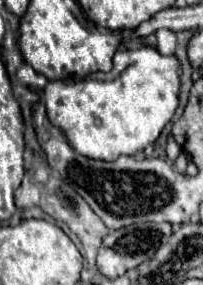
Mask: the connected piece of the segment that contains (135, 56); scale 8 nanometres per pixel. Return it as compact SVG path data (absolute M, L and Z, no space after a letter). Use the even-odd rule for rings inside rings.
M153 47L117 50L110 74L96 72L81 79L51 80L45 86L43 99L47 104L47 118L67 136L67 142L77 154L111 162L119 156L143 152L159 138L179 105L180 62L175 56L161 56Z

